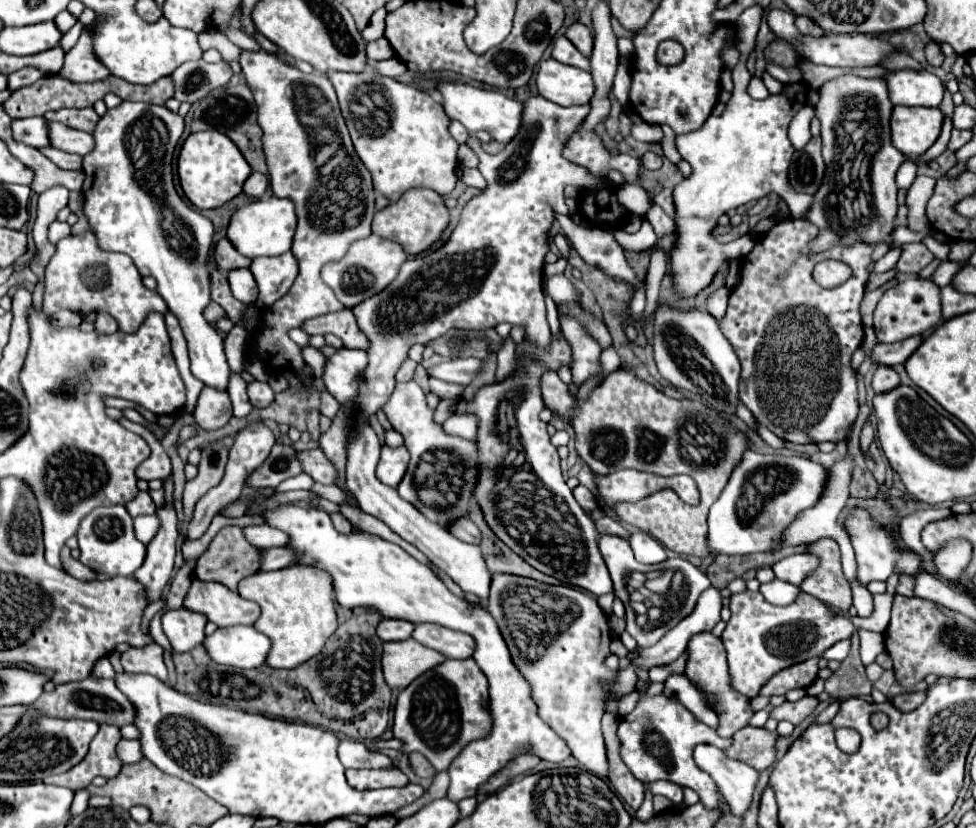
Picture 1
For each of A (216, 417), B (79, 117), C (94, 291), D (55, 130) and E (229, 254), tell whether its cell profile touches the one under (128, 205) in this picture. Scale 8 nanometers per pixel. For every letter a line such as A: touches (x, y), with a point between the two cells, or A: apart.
A: touches (214, 387)
B: touches (95, 124)
C: touches (119, 252)
D: touches (93, 145)
E: touches (211, 250)

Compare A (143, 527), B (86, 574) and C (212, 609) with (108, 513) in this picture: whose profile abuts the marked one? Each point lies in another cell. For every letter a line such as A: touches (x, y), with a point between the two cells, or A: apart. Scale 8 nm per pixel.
A: touches (135, 535)
B: touches (86, 566)
C: apart

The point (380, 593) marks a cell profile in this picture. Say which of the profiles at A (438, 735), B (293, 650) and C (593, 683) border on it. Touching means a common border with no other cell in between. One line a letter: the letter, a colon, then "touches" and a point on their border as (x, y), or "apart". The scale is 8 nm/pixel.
A: touches (487, 703)
B: touches (325, 572)
C: touches (526, 681)

